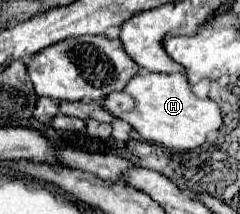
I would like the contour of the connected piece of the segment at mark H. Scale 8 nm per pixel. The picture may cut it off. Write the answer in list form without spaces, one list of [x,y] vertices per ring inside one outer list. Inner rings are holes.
[[[143,72],[135,76],[123,92],[109,94],[101,106],[129,122],[143,140],[175,150],[195,150],[207,142],[209,132],[217,132],[223,126],[219,104],[211,98],[197,98],[185,74]]]

